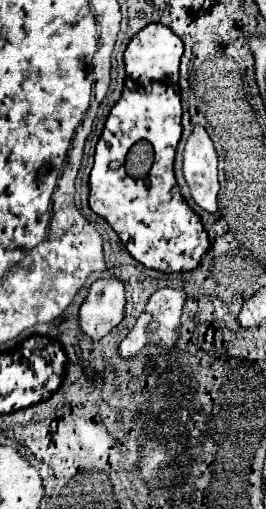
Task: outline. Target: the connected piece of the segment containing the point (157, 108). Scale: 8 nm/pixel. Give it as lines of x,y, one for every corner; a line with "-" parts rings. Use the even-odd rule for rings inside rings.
148,24
132,38
124,52
126,84
120,100
110,110
90,174
90,208
116,230
132,258
162,272
190,272
210,250
208,232
200,216
182,198
174,178
174,154
182,134
178,88
182,52
182,40
162,24
-
138,140
148,140
154,150
153,166
144,180
132,180
124,170
128,148
-
112,164
120,166
114,170

